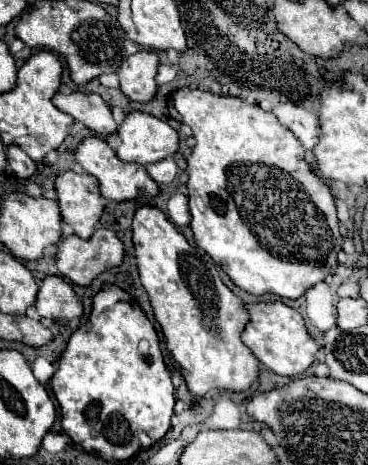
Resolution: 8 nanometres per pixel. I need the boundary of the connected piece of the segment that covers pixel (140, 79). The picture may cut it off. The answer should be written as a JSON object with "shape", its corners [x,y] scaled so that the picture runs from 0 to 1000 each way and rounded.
{"shape":[[[383,108],[340,125],[323,151],[329,198],[367,219],[405,219],[427,202],[427,142],[432,125],[421,112]]]}

